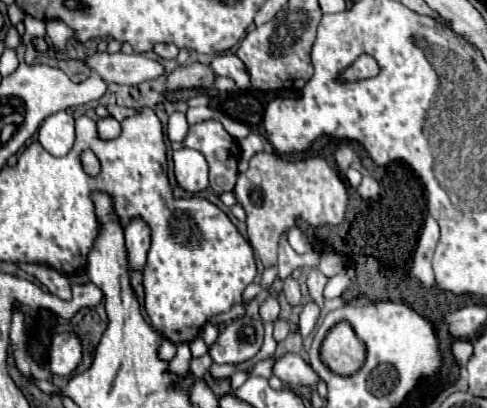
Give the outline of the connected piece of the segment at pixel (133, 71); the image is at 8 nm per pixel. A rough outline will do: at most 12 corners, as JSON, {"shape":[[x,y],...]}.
{"shape":[[98,52],[88,66],[106,82],[142,84],[164,74],[144,54]]}

